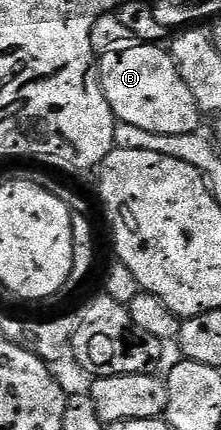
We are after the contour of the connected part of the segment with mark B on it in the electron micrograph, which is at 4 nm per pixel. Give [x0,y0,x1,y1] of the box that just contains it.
[99,44,202,136]

